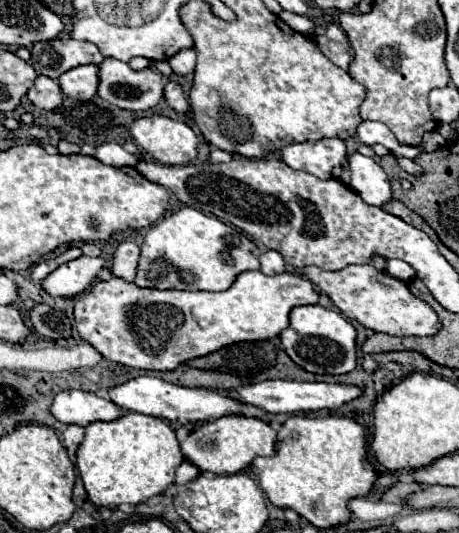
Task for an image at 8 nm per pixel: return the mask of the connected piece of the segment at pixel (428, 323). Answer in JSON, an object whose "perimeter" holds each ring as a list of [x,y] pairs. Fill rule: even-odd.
{"perimeter":[[[348,265],[338,271],[324,271],[320,267],[304,267],[302,271],[322,293],[326,293],[334,305],[350,319],[358,321],[366,329],[404,337],[404,335],[436,335],[440,329],[438,315],[422,299],[414,297],[406,283],[376,271],[372,265]]]}

